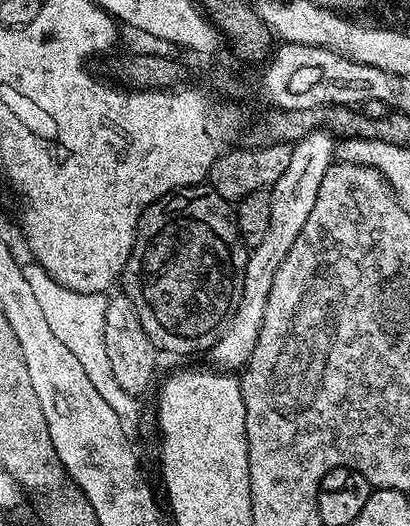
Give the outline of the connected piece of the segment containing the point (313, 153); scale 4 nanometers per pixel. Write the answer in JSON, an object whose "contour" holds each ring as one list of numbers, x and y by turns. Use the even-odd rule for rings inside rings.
{"contour":[[324,128,313,130,298,142,292,143,292,147,291,164,287,164,287,172,283,172,283,176,279,176,279,180,269,190,271,220,267,232,263,240,259,240,259,244,255,244,249,250,241,296,231,317,218,333,217,343,211,347,212,365,222,372,240,371,249,361,251,352,255,350,255,340,259,338,259,328,263,324,263,312,267,306,267,296,275,272,279,264,283,264,287,252,291,252,291,248,297,245,303,224,307,222,307,216,315,206,319,184,335,162,335,138]]}

